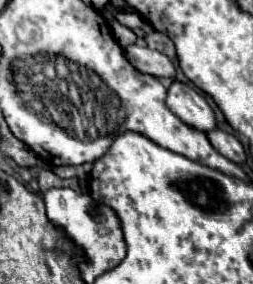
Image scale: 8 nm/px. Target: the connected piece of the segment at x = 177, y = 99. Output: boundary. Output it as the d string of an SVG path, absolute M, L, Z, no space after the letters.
M174 80L167 93L167 107L189 127L197 131L213 131L217 127L217 119L207 99L191 89L185 83Z

